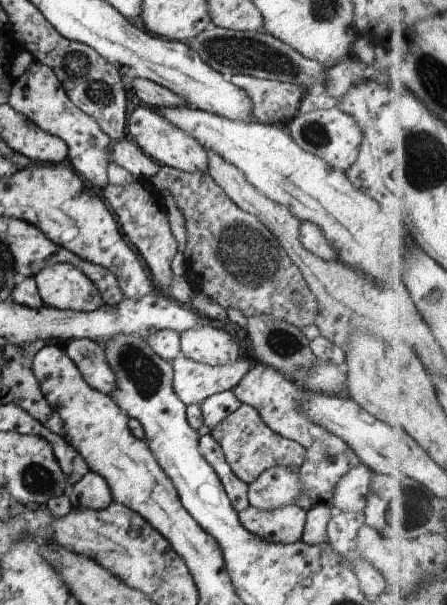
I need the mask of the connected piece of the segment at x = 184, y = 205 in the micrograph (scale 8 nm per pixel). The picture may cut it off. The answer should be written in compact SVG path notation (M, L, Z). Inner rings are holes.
M161 166L160 171L150 178L154 188L166 189L176 202L176 207L186 220L188 243L184 251L187 278L197 293L203 293L208 299L222 308L238 309L246 318L256 315L270 315L302 329L315 324L318 301L308 288L300 269L292 263L286 251L276 237L266 228L258 217L243 211L232 202L218 187L209 174L203 172L187 173L169 166Z

